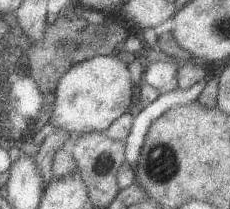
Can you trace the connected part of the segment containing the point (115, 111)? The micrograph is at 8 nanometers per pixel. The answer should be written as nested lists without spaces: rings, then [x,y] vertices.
[[[98,56],[76,64],[65,73],[55,90],[54,109],[47,131],[61,129],[76,137],[107,130],[131,105],[131,81],[126,66],[117,56]]]

